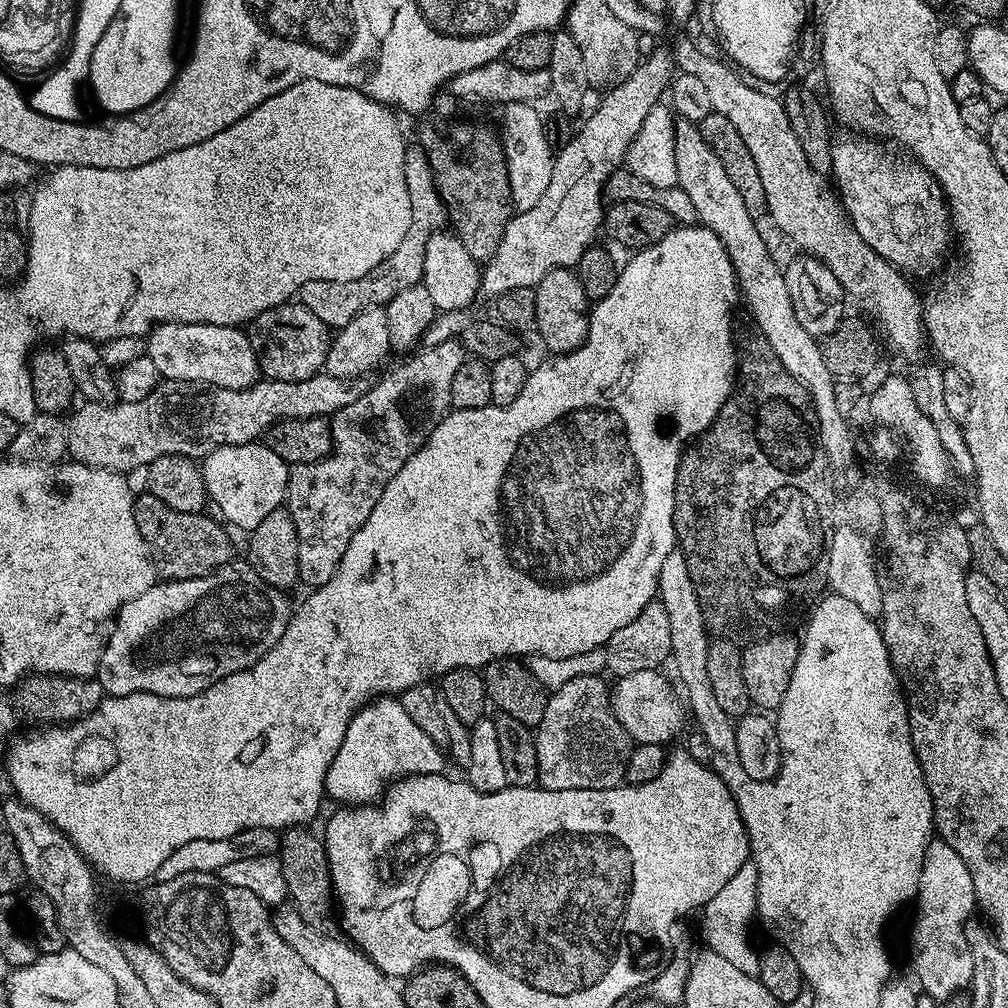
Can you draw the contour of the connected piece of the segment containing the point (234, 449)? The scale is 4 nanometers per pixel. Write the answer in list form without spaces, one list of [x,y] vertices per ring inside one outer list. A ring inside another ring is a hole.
[[[263,442],[216,448],[203,457],[202,471],[209,501],[213,505],[216,503],[217,510],[221,512],[219,515],[233,529],[250,530],[258,526],[266,514],[274,514],[274,510],[282,507],[288,494],[290,466]]]

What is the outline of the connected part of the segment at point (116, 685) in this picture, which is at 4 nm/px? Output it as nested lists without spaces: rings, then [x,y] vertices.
[[[246,562],[223,564],[217,572],[193,580],[158,582],[146,594],[126,602],[115,617],[116,629],[100,653],[98,679],[108,696],[149,692],[166,698],[186,698],[230,674],[253,668],[288,629],[290,604],[283,591],[269,588]]]

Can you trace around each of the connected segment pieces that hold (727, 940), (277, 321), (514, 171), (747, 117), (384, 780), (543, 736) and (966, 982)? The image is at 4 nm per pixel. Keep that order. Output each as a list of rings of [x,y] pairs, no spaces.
[[[750,858],[742,866],[742,870],[738,870],[738,874],[734,874],[734,878],[730,878],[730,882],[726,882],[726,886],[722,886],[722,890],[718,890],[718,894],[714,894],[711,902],[702,909],[707,947],[730,958],[730,962],[734,962],[738,970],[753,974],[759,973],[762,955],[761,949],[756,949],[756,944],[752,941],[752,919],[757,918],[759,907],[758,866]]]
[[[299,302],[279,304],[258,314],[247,325],[246,335],[252,344],[260,371],[267,379],[278,382],[302,382],[325,371],[324,363],[332,345],[333,333],[310,310]]]
[[[514,102],[505,104],[500,111],[500,144],[506,154],[506,166],[510,178],[512,207],[516,212],[530,210],[542,199],[546,186],[550,186],[550,174],[554,170],[554,147],[548,141],[548,132],[544,129],[544,120],[535,103]]]
[[[695,39],[680,40],[674,47],[674,64],[680,72],[694,74],[699,78],[704,89],[710,97],[710,106],[714,112],[730,118],[734,130],[742,142],[746,142],[746,150],[750,150],[750,158],[754,158],[754,166],[758,166],[758,178],[762,178],[762,190],[766,190],[767,215],[772,215],[772,220],[800,247],[799,251],[809,254],[823,262],[829,270],[838,278],[838,282],[844,287],[845,297],[857,300],[870,315],[876,319],[875,327],[888,339],[888,348],[897,352],[904,360],[919,361],[926,352],[926,331],[924,329],[924,317],[922,315],[922,300],[914,289],[908,285],[909,277],[901,269],[896,268],[884,260],[858,234],[858,230],[852,228],[852,222],[848,219],[839,199],[831,191],[824,192],[824,184],[821,177],[806,162],[806,154],[802,154],[802,146],[798,146],[798,138],[794,138],[794,130],[790,130],[790,122],[786,118],[786,110],[783,103],[774,97],[767,97],[757,90],[746,86],[739,77],[738,71],[731,63],[721,61],[717,57],[707,57],[702,54]]]
[[[391,695],[381,696],[369,700],[352,715],[352,721],[346,726],[346,734],[338,746],[338,754],[334,754],[334,762],[330,762],[324,790],[331,799],[333,796],[337,800],[337,805],[368,806],[389,785],[405,776],[443,773],[444,760],[445,749],[423,733],[418,722],[406,714],[399,699]]]
[[[605,677],[570,678],[546,702],[546,714],[534,730],[538,784],[546,790],[610,790],[625,783],[624,767],[634,747],[612,713]]]
[[[933,838],[926,846],[915,908],[916,925],[912,928],[912,944],[916,947],[915,979],[925,995],[943,1002],[955,992],[963,992],[971,985],[974,954],[968,919],[972,911],[977,911],[978,905],[974,882],[970,878],[970,870],[966,870],[966,862],[962,862],[962,858],[958,858],[958,854],[954,854],[954,850],[950,850],[948,843],[942,839]]]

